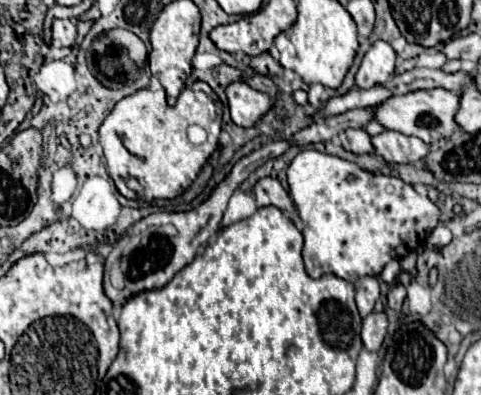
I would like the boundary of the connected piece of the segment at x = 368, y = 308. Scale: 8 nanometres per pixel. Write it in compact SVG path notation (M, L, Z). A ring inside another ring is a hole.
M373 275L359 277L359 283L355 287L355 301L357 301L357 309L359 309L361 317L367 317L373 311L373 305L379 297L381 297L379 279Z

